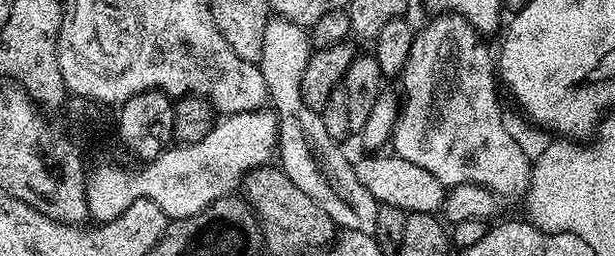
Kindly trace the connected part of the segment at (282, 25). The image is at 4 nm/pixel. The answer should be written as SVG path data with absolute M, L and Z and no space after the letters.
M271 17L268 26L265 27L264 45L261 58L258 62L261 74L264 76L267 95L269 96L273 111L278 119L278 160L281 161L282 171L288 174L297 187L308 194L313 201L320 205L334 224L345 231L368 233L373 235L378 226L378 211L380 205L371 191L359 180L354 170L352 160L348 160L343 145L328 134L325 129L321 113L304 102L302 96L302 78L304 69L308 64L308 58L312 51L312 43L306 34L307 29L291 20L282 17Z

